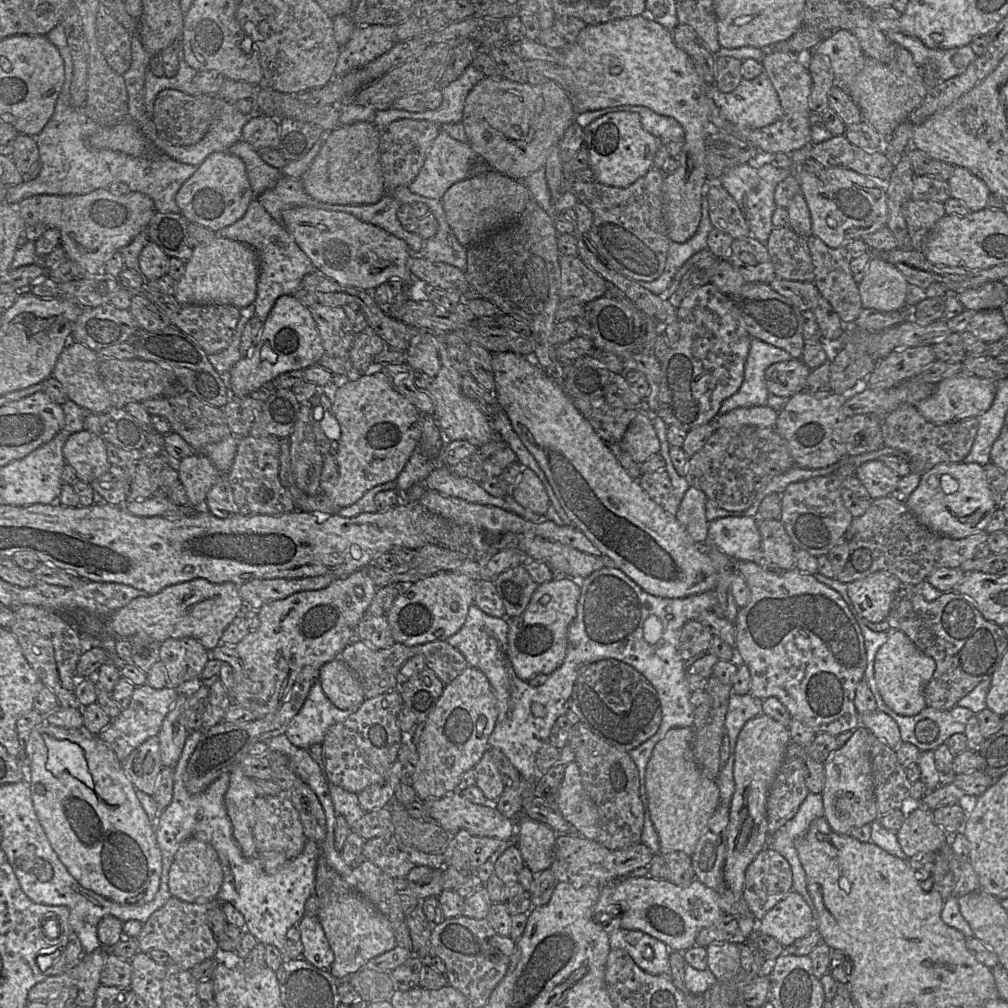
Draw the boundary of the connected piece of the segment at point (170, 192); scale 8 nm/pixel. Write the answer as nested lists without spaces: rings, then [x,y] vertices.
[[[60,22],[45,36],[57,47],[64,60],[65,80],[49,122],[37,136],[32,136],[39,150],[39,175],[33,180],[9,187],[3,202],[16,206],[20,201],[35,195],[88,194],[96,189],[107,188],[112,183],[123,182],[129,186],[130,191],[140,192],[151,198],[157,212],[181,213],[176,203],[176,194],[198,167],[178,162],[155,150],[141,157],[133,157],[122,152],[88,147],[88,138],[101,126],[86,115],[84,107],[76,107],[72,103],[70,85],[73,61],[63,24]]]

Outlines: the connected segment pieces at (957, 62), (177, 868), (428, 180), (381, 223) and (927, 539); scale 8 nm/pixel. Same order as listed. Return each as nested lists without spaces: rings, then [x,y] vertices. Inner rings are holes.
[[[890,31],[886,33],[892,42],[908,50],[918,67],[933,65],[937,71],[937,81],[942,82],[962,74],[977,58],[970,45],[952,49],[931,49],[918,38]]]
[[[195,837],[181,843],[169,872],[169,891],[173,897],[186,902],[212,901],[217,898],[222,882],[222,865],[216,850],[210,843]]]
[[[441,129],[430,145],[417,176],[407,187],[413,193],[441,199],[454,183],[469,177],[470,168],[479,157],[468,142],[461,142]]]
[[[385,194],[374,204],[336,204],[336,207],[329,207],[329,210],[350,213],[364,222],[383,228],[404,240],[410,251],[416,254],[422,247],[422,237],[417,232],[410,232],[403,228],[397,218],[397,209],[400,204],[401,202],[391,194]]]
[[[891,496],[871,500],[867,511],[854,518],[839,543],[827,554],[835,572],[835,579],[848,584],[866,578],[877,571],[887,571],[897,576],[902,583],[917,585],[935,570],[943,567],[959,568],[962,563],[974,558],[975,548],[988,538],[985,530],[980,530],[962,539],[952,539],[925,528],[905,503]]]

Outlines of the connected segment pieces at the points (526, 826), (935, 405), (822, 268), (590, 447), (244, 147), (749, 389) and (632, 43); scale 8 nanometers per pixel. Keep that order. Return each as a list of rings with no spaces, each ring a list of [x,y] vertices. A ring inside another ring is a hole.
[[[519,815],[516,819],[516,845],[525,866],[533,874],[551,868],[557,833],[546,824]]]
[[[968,373],[949,377],[940,381],[934,392],[919,401],[915,407],[926,420],[935,424],[977,417],[991,407],[996,394],[996,382]]]
[[[810,235],[807,244],[813,263],[813,283],[822,297],[829,302],[845,325],[854,325],[862,307],[857,283],[850,271],[850,262],[855,255],[869,251],[869,247],[861,240],[852,240],[838,248],[828,247],[820,238]]]
[[[512,352],[492,353],[495,396],[513,430],[544,472],[571,523],[612,560],[615,567],[647,593],[663,598],[685,598],[715,590],[718,573],[703,544],[696,543],[676,515],[655,503],[618,462],[608,444],[574,406],[562,385],[531,358]]]
[[[244,140],[232,145],[229,148],[229,152],[241,158],[245,163],[254,198],[273,188],[282,176],[281,169],[264,162],[257,150]]]
[[[751,338],[744,366],[743,382],[736,393],[724,400],[718,415],[726,414],[736,408],[767,406],[770,393],[765,384],[765,370],[771,364],[791,359],[791,355],[785,350],[760,339]]]
[[[642,15],[587,25],[577,39],[561,51],[564,65],[573,72],[571,99],[576,114],[623,105],[644,106],[657,114],[674,118],[683,127],[685,139],[679,167],[674,173],[666,175],[663,182],[663,212],[670,240],[685,243],[695,234],[701,220],[702,196],[707,187],[707,137],[713,130],[710,125],[712,100],[708,98],[708,85],[699,77],[690,57],[677,47],[672,32]]]

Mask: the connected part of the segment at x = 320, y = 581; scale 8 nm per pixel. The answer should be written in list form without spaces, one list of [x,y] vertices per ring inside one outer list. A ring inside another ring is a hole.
[[[331,575],[293,579],[253,579],[239,587],[239,595],[242,600],[248,601],[255,610],[260,610],[263,605],[284,599],[296,592],[323,589],[335,579]]]

